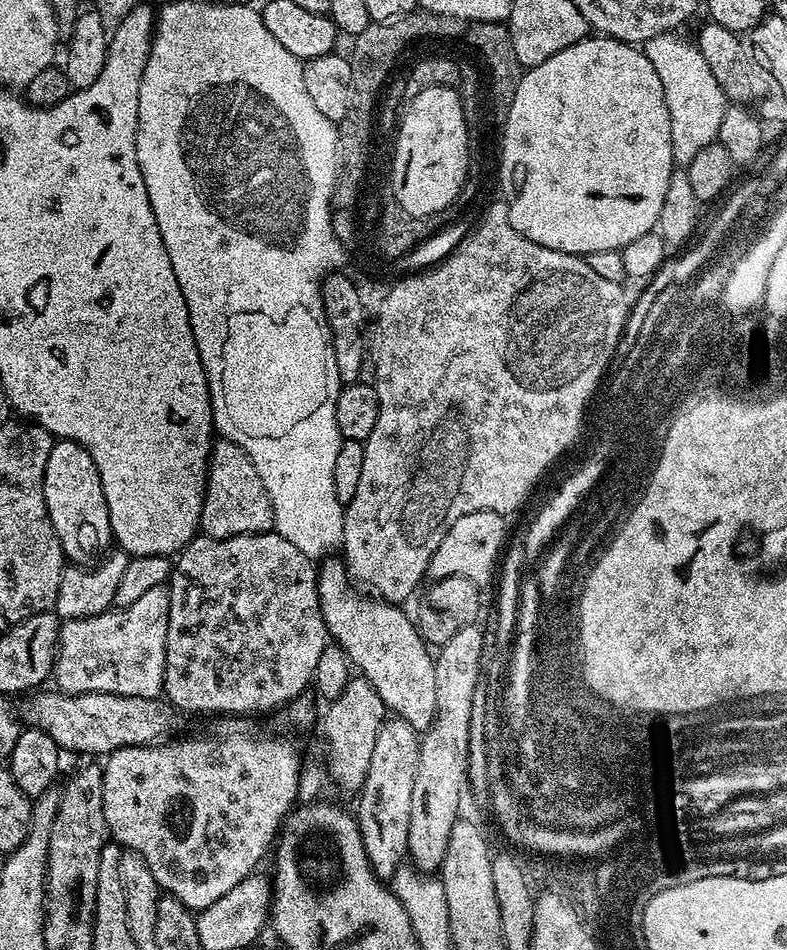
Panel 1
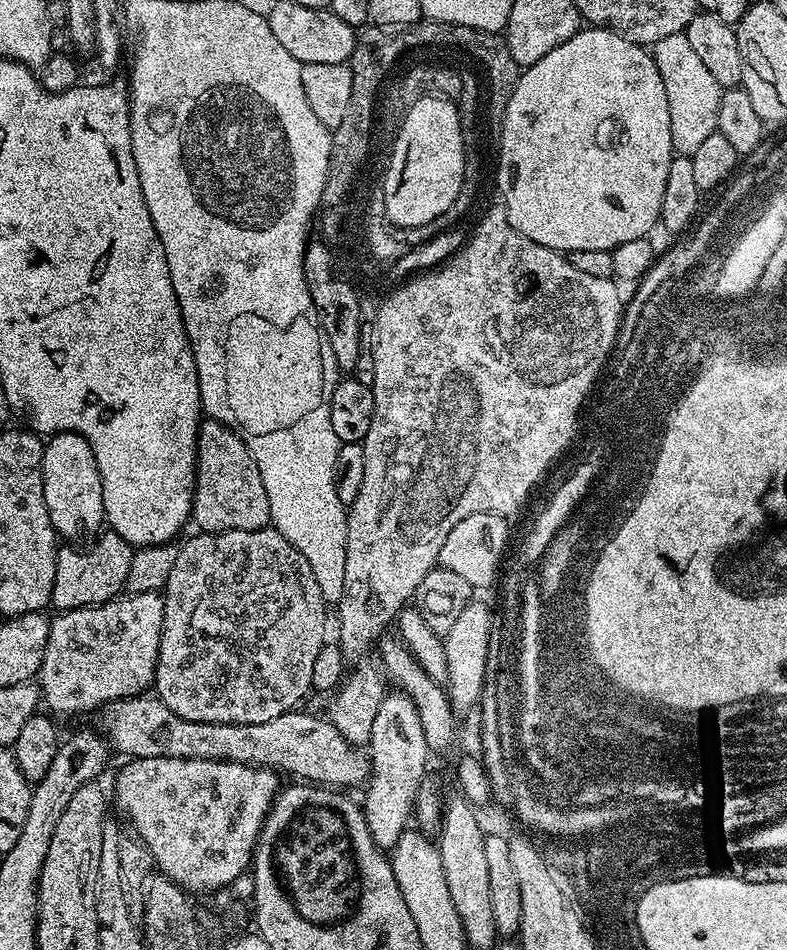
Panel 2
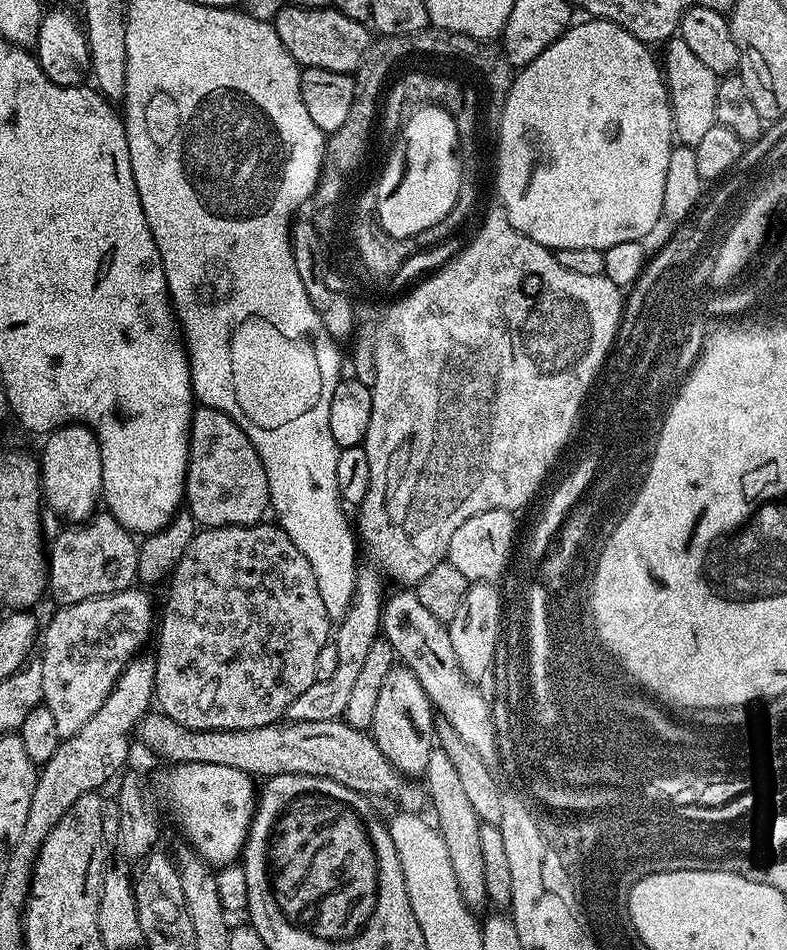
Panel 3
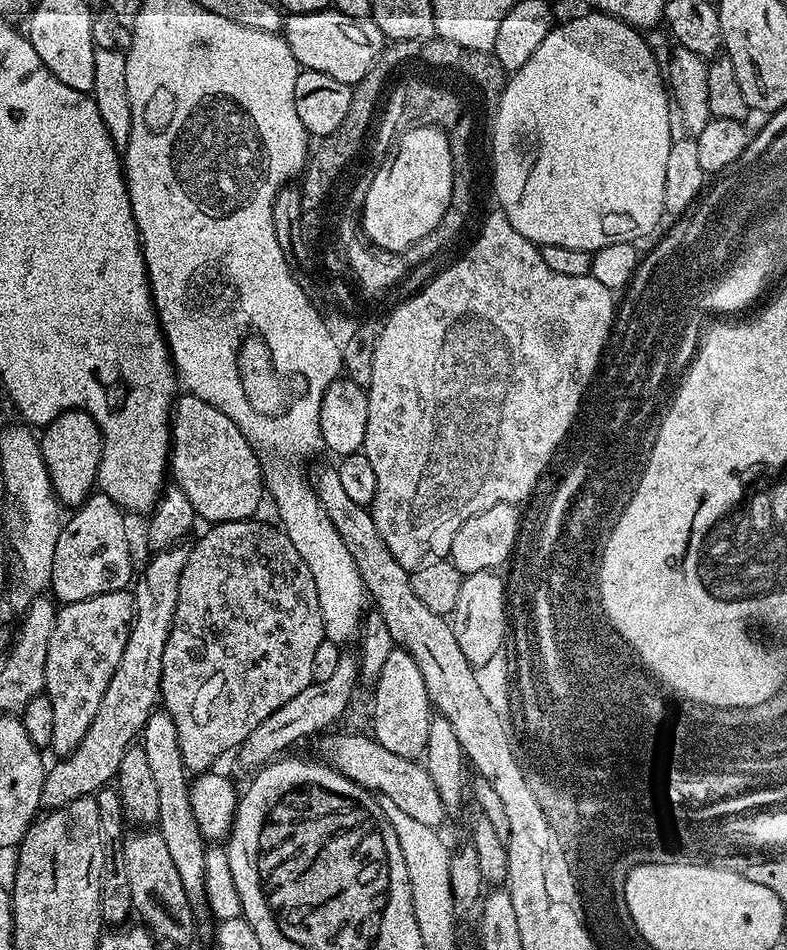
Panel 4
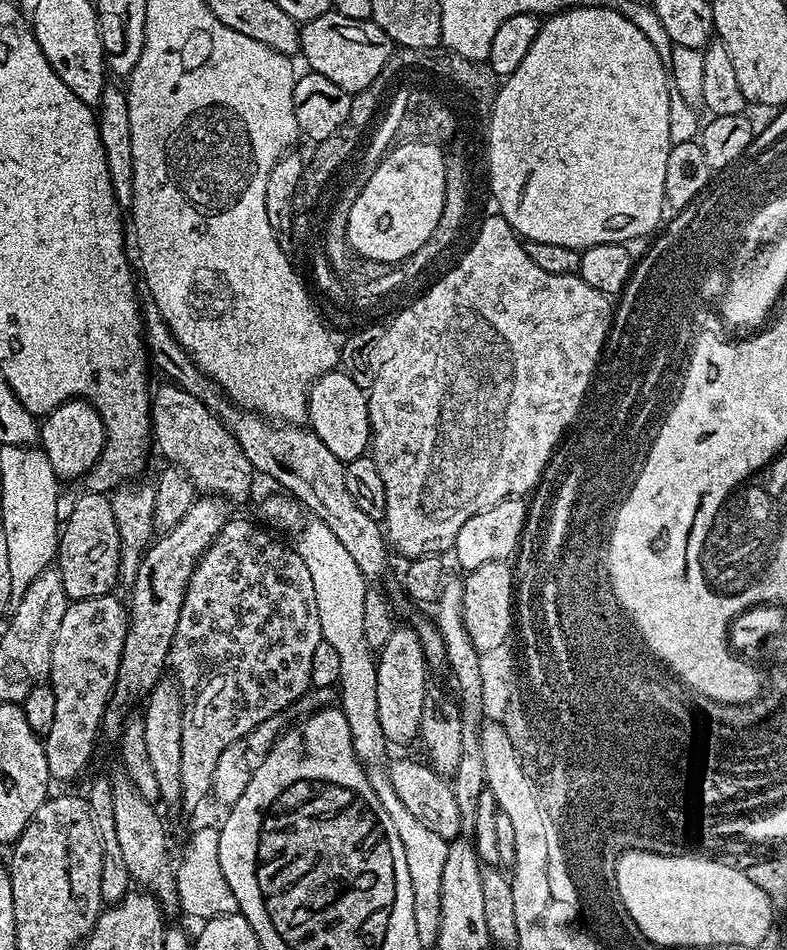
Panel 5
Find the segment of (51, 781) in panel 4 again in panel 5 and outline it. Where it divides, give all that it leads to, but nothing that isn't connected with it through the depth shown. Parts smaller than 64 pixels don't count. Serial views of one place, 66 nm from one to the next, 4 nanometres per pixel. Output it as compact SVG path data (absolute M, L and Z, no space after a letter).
M201 495L190 506L189 513L182 521L159 535L145 551L138 574L135 575L135 582L130 586L132 594L128 597L129 623L126 642L123 643L115 686L102 721L106 734L108 732L113 736L117 735L126 718L124 710L137 699L138 702L145 697L163 679L190 575L196 569L204 551L227 526L230 519L228 508L229 501L221 497Z

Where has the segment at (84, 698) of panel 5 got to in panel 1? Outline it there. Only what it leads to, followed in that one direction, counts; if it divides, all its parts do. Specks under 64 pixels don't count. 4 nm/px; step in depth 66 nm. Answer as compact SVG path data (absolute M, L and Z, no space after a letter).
M165 585L154 586L128 608L113 607L111 610L91 616L63 621L58 634L55 687L72 696L87 692L109 692L134 698L157 698L164 690L166 666L166 626L170 618L170 594Z

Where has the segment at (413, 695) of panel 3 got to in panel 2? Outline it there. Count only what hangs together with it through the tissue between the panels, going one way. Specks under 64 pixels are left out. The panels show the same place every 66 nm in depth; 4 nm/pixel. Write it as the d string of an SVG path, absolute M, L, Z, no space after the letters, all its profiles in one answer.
M391 691L384 696L372 725L368 743L371 775L364 788L364 800L362 799L367 829L375 844L385 850L391 850L409 827L417 791L424 783L426 764L428 756L430 757L417 707L403 691L394 691L396 692Z

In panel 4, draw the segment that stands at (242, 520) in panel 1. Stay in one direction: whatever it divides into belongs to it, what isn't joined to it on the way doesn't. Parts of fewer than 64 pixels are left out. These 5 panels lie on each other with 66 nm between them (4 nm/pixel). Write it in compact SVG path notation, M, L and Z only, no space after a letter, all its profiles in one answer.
M191 394L181 395L175 401L170 417L172 430L172 447L170 449L170 476L190 498L190 506L194 506L197 517L201 521L208 520L209 525L235 520L251 520L257 515L260 503L266 500L264 470L256 449L238 430L238 426L218 406L210 406L210 402L202 402L202 398Z

